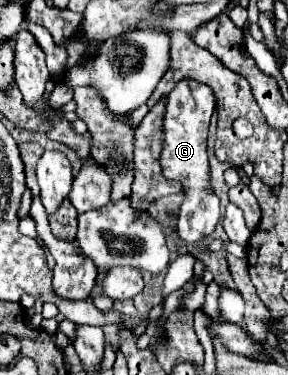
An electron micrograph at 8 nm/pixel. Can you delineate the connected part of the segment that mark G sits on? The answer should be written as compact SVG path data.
M180 81L168 95L166 117L164 117L164 149L160 157L162 175L166 179L178 179L184 185L184 203L178 217L178 235L186 243L198 245L208 237L220 217L220 199L210 189L210 169L206 155L208 125L214 113L214 93L210 87L198 81Z

